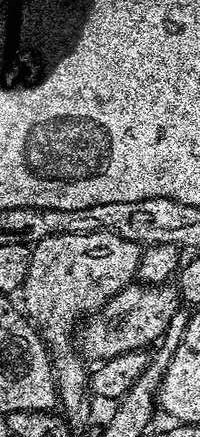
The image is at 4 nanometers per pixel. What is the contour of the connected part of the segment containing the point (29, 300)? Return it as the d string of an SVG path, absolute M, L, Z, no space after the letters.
M113 231L51 235L32 247L30 273L22 288L22 296L24 295L22 307L50 352L50 366L56 380L56 393L62 407L64 403L63 414L69 420L87 417L88 403L84 398L89 398L90 395L90 371L89 368L84 368L86 359L80 354L74 342L74 332L81 320L91 315L93 311L99 311L105 301L114 298L123 287L136 279L141 250L141 244L123 239Z

